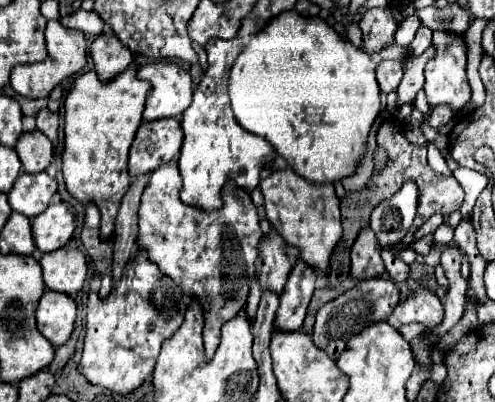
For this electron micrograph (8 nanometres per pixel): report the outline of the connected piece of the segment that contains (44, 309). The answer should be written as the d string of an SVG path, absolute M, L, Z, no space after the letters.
M44 291L36 309L38 331L54 345L60 347L68 341L74 321L76 321L76 303L64 293Z

